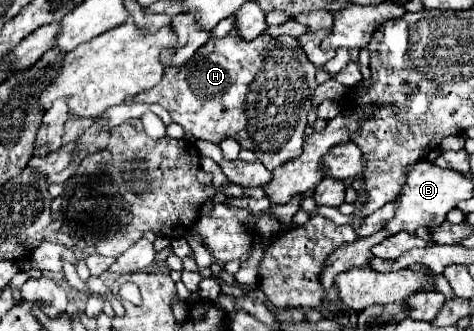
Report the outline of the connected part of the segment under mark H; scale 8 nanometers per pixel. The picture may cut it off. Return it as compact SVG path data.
M233 28L227 36L211 38L207 44L203 44L183 66L165 68L161 82L147 92L137 94L135 102L161 104L171 114L171 120L181 124L183 130L191 132L197 140L221 144L225 138L233 138L241 148L255 152L267 170L275 170L283 162L301 154L307 114L313 108L311 98L317 86L315 64L307 58L307 54L303 54L297 38L271 38L269 34L261 34L259 38L247 42L239 38L237 30Z

